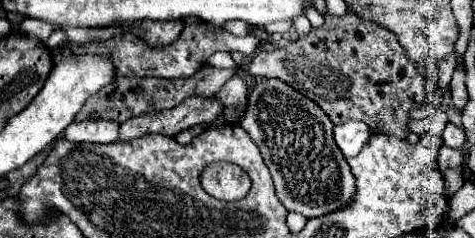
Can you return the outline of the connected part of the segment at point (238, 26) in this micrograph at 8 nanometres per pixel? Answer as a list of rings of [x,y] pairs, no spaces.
[[[225,21],[225,23],[223,23],[223,25],[219,25],[219,27],[236,36],[243,37],[251,35],[251,33],[249,33],[251,23],[247,23],[247,21]]]

